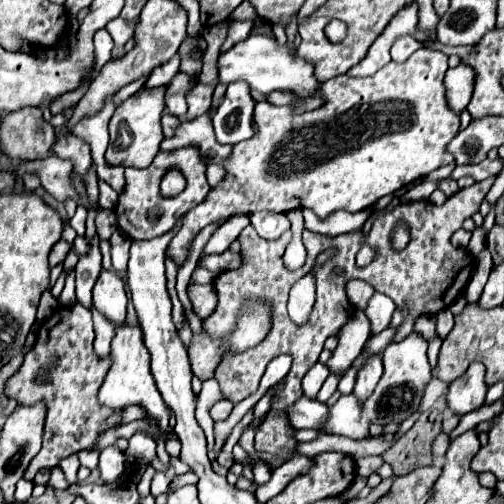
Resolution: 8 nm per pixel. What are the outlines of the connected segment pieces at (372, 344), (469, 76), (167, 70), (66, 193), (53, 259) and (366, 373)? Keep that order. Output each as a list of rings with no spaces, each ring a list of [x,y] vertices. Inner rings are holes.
[[[386,328],[386,330],[382,330],[380,334],[376,334],[374,338],[370,338],[370,340],[366,342],[366,350],[368,350],[370,354],[382,352],[382,350],[392,342],[392,338],[396,336],[396,332],[398,332],[398,328]]]
[[[458,64],[454,70],[446,72],[444,84],[446,84],[448,102],[452,110],[460,112],[468,106],[474,90],[474,78],[476,78],[476,72],[472,72],[472,68],[468,68],[466,64]]]
[[[180,54],[172,56],[172,60],[168,60],[166,64],[162,64],[162,66],[158,66],[158,68],[154,68],[154,70],[152,70],[152,74],[148,76],[146,86],[150,86],[150,88],[164,86],[164,84],[168,84],[168,82],[174,78],[174,74],[176,74],[178,70],[180,70]]]
[[[48,156],[44,160],[26,160],[26,162],[20,162],[18,168],[24,174],[36,174],[40,178],[42,186],[58,202],[64,202],[66,198],[78,200],[76,190],[70,184],[70,174],[74,172],[70,160],[62,160],[58,156]]]
[[[62,238],[62,240],[58,240],[58,242],[56,242],[56,246],[52,248],[52,252],[49,254],[48,260],[50,268],[56,266],[62,258],[66,258],[66,254],[68,254],[68,250],[70,250],[70,248],[72,248],[72,246],[70,246],[64,238]]]
[[[372,356],[372,358],[368,360],[368,364],[358,372],[356,398],[358,398],[360,402],[364,402],[366,396],[374,392],[380,376],[382,376],[382,358],[380,358],[380,356]]]

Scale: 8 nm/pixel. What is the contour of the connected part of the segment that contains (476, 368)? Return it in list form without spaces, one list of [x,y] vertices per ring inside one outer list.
[[[472,362],[460,378],[450,382],[450,390],[446,396],[448,408],[458,416],[478,410],[484,404],[486,388],[488,386],[484,382],[484,364]]]

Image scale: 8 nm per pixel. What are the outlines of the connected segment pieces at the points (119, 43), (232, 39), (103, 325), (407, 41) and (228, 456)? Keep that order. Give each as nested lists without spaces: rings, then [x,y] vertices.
[[[118,16],[118,18],[114,18],[114,20],[110,20],[110,22],[106,24],[106,30],[110,32],[110,36],[112,36],[114,42],[116,42],[116,48],[112,50],[112,56],[114,56],[114,58],[118,58],[118,56],[124,54],[124,48],[122,48],[122,46],[132,38],[132,32],[134,32],[136,22],[138,22],[138,20],[126,22],[126,20],[122,20],[122,18]]]
[[[250,20],[232,22],[225,42],[220,49],[220,53],[226,52],[226,50],[229,50],[234,44],[246,39],[251,34],[253,25],[254,22]]]
[[[92,308],[92,312],[94,312],[94,328],[96,328],[96,354],[100,358],[104,358],[104,356],[110,354],[112,332],[116,332],[116,330],[102,314],[96,312],[96,308]]]
[[[402,36],[394,42],[390,54],[392,54],[392,60],[394,62],[404,62],[412,56],[412,52],[416,52],[418,48],[422,48],[422,44],[418,40],[414,40],[412,36]]]
[[[251,408],[247,412],[247,414],[243,417],[243,419],[234,427],[232,433],[230,434],[228,440],[226,441],[224,447],[222,448],[223,452],[221,452],[217,457],[218,463],[227,469],[229,469],[233,464],[233,459],[232,459],[233,446],[238,442],[243,432],[243,429],[247,425],[250,425],[252,423],[252,418],[253,418],[252,410],[253,408]]]

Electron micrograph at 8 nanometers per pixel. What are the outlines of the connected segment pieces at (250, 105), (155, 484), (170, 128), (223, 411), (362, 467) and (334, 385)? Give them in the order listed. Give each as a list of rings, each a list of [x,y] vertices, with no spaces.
[[[232,82],[228,84],[226,96],[218,106],[216,114],[212,116],[216,140],[220,144],[238,144],[240,140],[252,138],[252,112],[254,112],[254,98],[250,94],[248,84]]]
[[[156,472],[156,476],[152,478],[152,488],[150,488],[152,496],[158,496],[166,490],[168,490],[168,476],[164,472]]]
[[[164,112],[164,116],[162,116],[162,128],[164,128],[164,136],[166,136],[166,138],[172,138],[178,126],[180,126],[180,118]]]
[[[218,400],[218,402],[210,408],[212,420],[226,420],[230,412],[232,412],[232,404],[230,404],[228,400]]]
[[[369,456],[367,458],[359,458],[355,461],[355,470],[357,473],[375,473],[376,470],[384,463],[381,456]]]
[[[332,372],[328,378],[326,378],[326,382],[324,382],[324,386],[322,386],[322,390],[318,392],[318,396],[316,396],[316,400],[320,400],[320,402],[326,402],[336,390],[338,390],[338,382],[340,382],[340,378],[342,378],[344,374],[336,374],[336,372]]]

